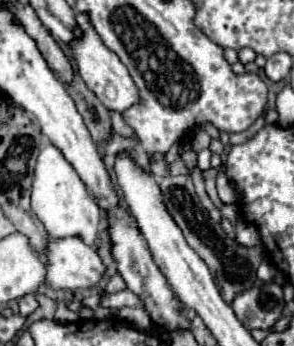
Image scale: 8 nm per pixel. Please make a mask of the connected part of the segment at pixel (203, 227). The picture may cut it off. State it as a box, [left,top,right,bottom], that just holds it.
[160,173,264,303]

